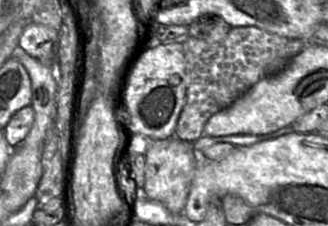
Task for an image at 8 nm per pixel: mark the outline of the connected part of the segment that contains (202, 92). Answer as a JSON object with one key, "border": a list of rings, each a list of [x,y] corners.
{"border":[[[253,26],[231,27],[226,38],[220,43],[208,43],[191,36],[183,39],[182,43],[186,61],[187,92],[175,128],[175,138],[184,142],[195,142],[203,136],[204,126],[212,115],[232,105],[261,79],[285,69],[290,60],[300,53],[305,45],[304,41],[289,39]]]}

